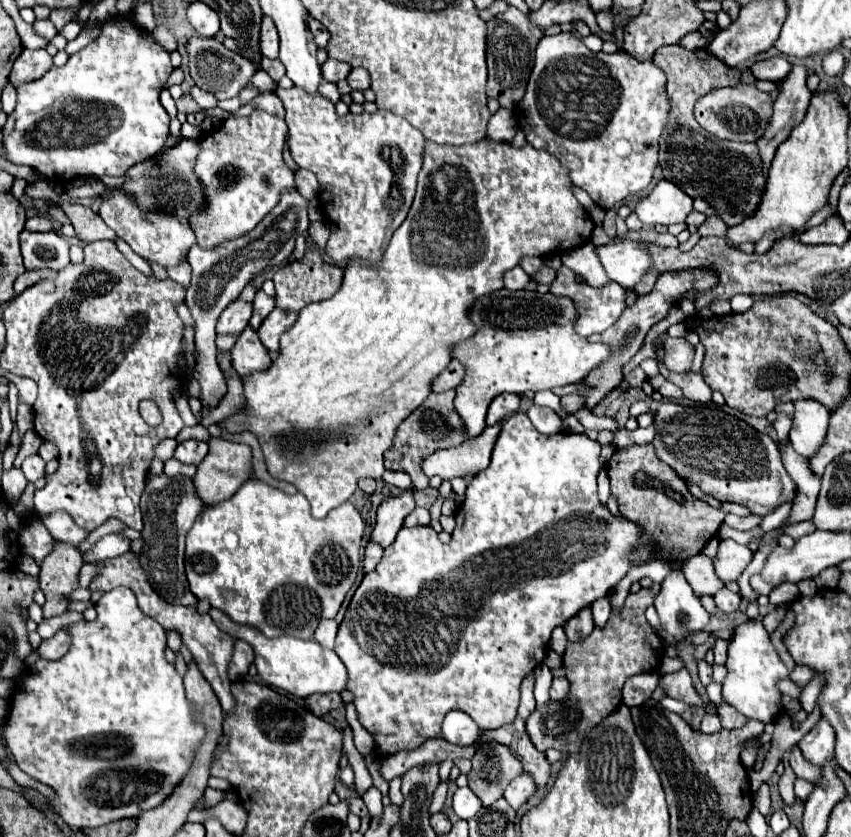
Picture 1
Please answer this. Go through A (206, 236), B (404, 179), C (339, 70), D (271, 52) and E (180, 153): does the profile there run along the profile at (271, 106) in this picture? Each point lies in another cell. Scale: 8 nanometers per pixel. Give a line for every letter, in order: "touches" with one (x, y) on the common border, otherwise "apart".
A: touches (261, 110)
B: touches (281, 104)
C: apart
D: apart
E: apart

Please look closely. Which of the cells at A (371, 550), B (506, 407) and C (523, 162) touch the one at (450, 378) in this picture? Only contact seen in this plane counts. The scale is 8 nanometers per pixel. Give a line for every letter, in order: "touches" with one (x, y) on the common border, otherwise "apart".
A: apart
B: apart
C: touches (438, 374)

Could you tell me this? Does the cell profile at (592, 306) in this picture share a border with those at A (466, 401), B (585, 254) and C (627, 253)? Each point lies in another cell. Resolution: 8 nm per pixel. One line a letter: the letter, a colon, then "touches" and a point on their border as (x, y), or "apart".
A: touches (576, 311)
B: touches (596, 286)
C: touches (619, 284)

